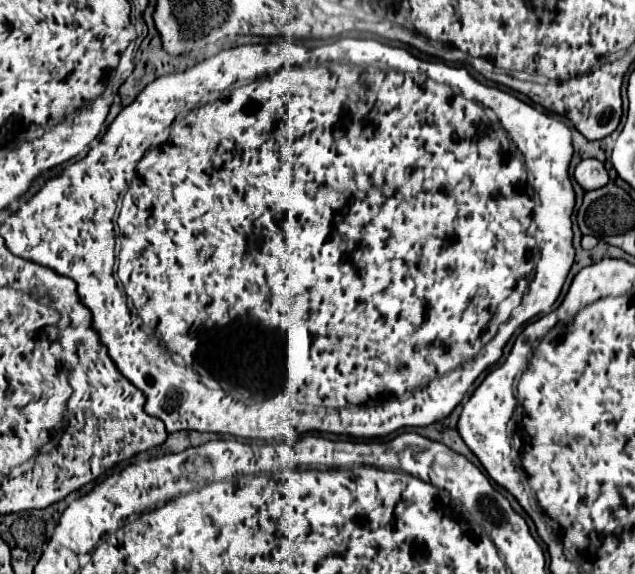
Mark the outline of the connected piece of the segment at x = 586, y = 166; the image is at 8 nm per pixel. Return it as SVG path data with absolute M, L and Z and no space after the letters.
M594 158L582 160L574 170L574 178L584 190L596 190L600 186L606 186L610 180L604 164Z

